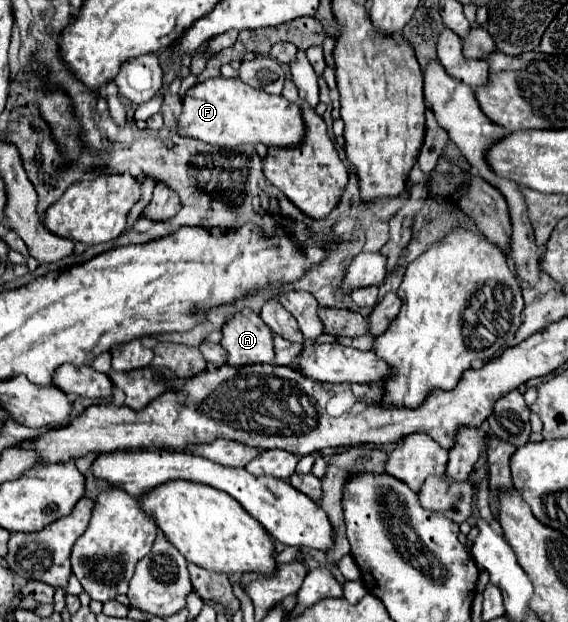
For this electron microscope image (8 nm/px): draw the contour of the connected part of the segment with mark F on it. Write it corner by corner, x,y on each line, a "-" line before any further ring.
216,77
196,83
184,93
182,113
178,117
178,135
222,147
238,147
244,143
264,143
266,147
298,145
304,137
304,121
300,117
300,105
290,103
282,95
254,89
238,77

